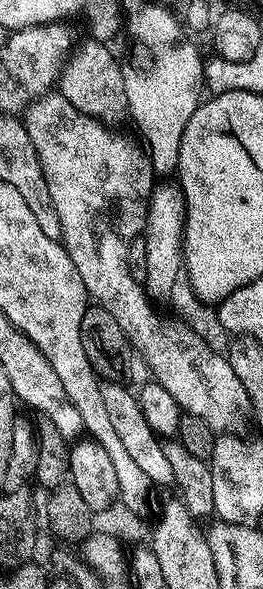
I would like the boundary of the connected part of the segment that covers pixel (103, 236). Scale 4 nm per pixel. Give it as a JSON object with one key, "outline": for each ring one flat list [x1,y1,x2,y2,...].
{"outline":[[46,93,29,103,23,112,23,122,27,137,31,137,31,145,35,145,35,153,47,181,47,193,51,193,51,205,55,205,55,213,59,213,60,242,71,261,75,261,75,269,79,269,79,277,83,277,85,292,89,294,90,300,96,306,107,309,107,313,119,321,119,329,123,329,129,338,129,344,133,346,140,362,142,359,149,366,153,374,150,376,167,389,182,412,207,421,207,425,217,433,232,428,229,426,236,421,241,407,243,411,247,404,247,393,243,393,243,384,239,377,235,377,228,358,220,350,211,349,184,319,172,314,160,315,153,308,154,300,143,283,136,280,128,268,128,249,131,241,145,230,149,198,155,186,155,172,149,160,149,152,136,138,128,139,112,131,109,128,112,126,102,120,75,109,75,105,71,105,71,101,59,93]]}

